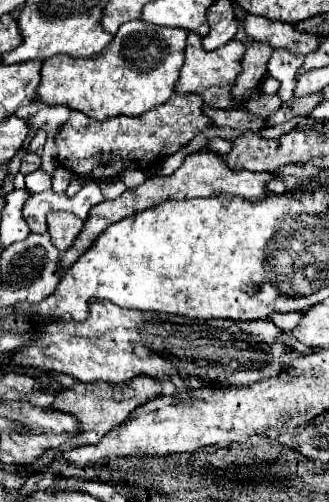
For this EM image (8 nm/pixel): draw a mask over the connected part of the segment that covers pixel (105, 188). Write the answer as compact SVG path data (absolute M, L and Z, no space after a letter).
M120 179L98 181L98 185L100 185L100 189L102 189L102 193L104 193L106 199L116 199L116 197L120 197L126 191L126 187L124 187L124 183Z

